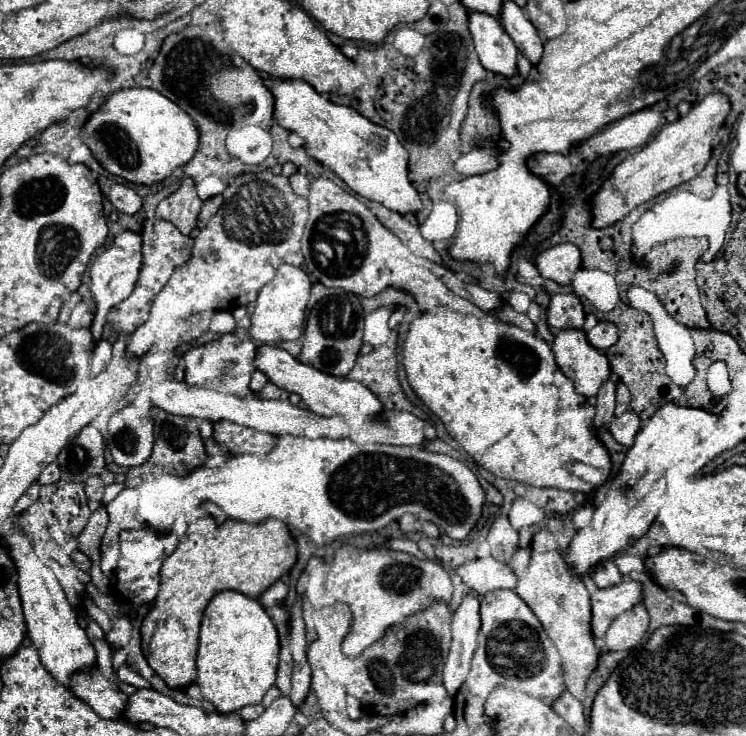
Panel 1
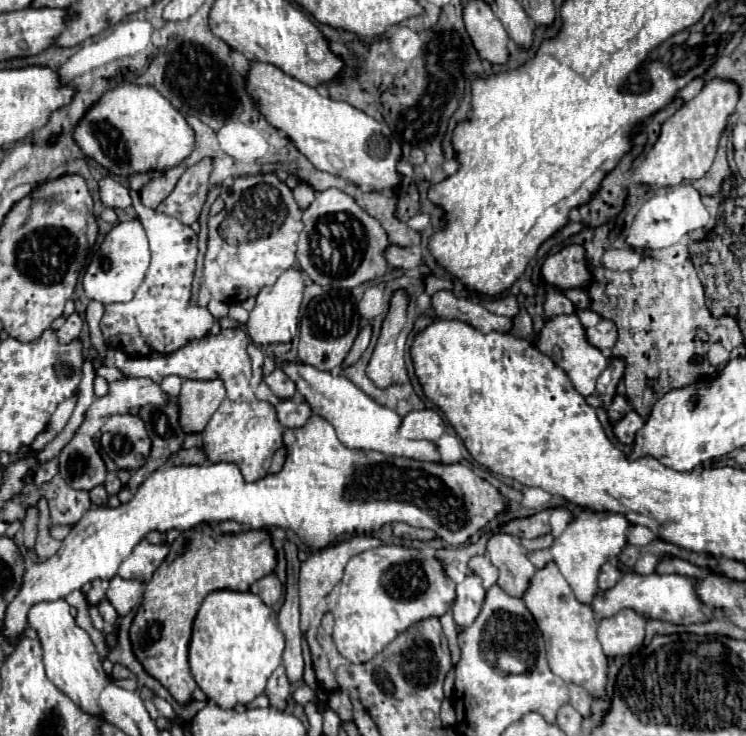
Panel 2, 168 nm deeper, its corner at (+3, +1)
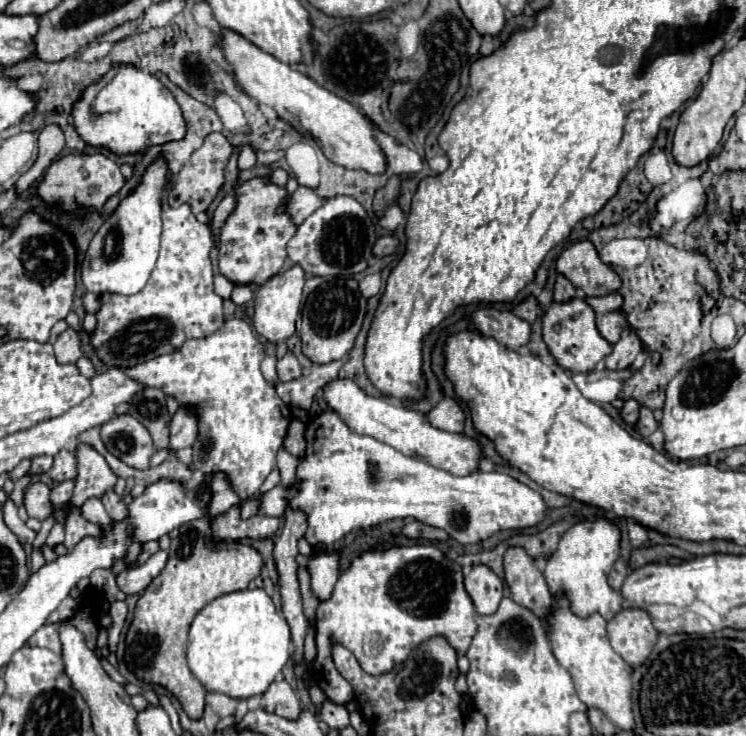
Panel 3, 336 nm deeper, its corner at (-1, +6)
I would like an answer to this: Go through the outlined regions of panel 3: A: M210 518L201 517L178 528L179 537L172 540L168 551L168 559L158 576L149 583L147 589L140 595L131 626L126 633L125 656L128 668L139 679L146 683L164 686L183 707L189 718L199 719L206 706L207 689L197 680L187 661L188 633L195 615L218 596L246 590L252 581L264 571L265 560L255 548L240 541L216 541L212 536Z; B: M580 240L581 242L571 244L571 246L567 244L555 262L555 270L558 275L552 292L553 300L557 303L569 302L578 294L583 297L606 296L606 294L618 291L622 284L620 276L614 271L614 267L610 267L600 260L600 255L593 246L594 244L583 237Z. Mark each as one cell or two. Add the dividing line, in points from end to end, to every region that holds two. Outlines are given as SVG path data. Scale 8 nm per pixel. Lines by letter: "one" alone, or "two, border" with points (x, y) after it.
A: one
B: two, border (558, 274), (564, 275), (578, 293)

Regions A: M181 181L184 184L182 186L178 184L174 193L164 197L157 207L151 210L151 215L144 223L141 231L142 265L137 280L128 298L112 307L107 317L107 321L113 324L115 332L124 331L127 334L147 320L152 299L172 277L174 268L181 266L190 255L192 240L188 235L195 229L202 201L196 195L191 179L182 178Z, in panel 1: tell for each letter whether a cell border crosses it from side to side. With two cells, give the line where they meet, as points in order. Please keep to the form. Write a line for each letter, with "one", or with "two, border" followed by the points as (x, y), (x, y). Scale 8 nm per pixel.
A: two, border (150, 215), (169, 221), (183, 234), (187, 235)

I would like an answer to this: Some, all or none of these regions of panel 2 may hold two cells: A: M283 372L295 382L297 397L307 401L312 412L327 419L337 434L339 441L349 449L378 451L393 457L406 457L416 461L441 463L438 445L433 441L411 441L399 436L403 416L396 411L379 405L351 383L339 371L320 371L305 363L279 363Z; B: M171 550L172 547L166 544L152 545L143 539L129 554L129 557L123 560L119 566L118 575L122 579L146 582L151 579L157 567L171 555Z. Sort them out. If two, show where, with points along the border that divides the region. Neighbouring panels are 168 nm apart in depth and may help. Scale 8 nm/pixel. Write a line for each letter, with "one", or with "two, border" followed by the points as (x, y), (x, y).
A: one
B: one

